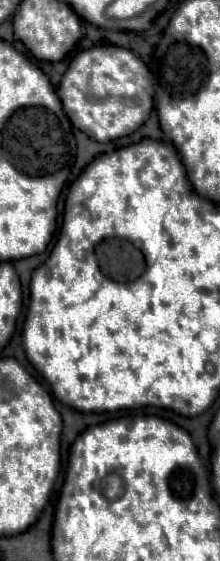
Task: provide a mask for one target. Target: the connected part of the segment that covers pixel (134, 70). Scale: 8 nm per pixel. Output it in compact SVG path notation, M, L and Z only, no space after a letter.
M99 45L77 53L57 93L71 123L99 143L135 133L153 109L153 77L149 69L135 53L117 45Z

